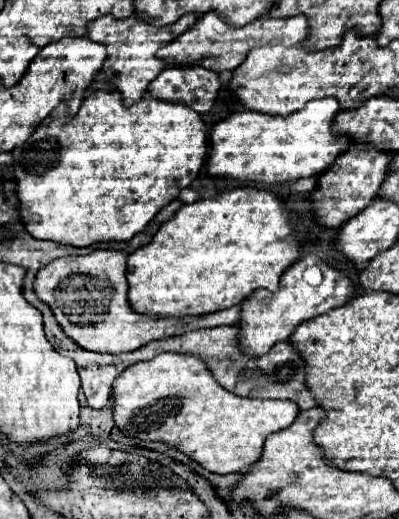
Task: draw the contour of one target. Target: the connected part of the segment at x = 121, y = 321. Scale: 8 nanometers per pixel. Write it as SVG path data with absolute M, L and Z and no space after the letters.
M94 250L86 256L66 256L44 266L36 280L36 296L50 306L54 318L58 318L60 328L70 340L80 344L88 352L122 354L146 346L152 340L162 340L164 334L182 334L192 328L214 328L214 326L234 326L240 320L240 306L206 314L200 318L154 318L136 314L128 304L128 282L126 282L126 252L120 250Z

